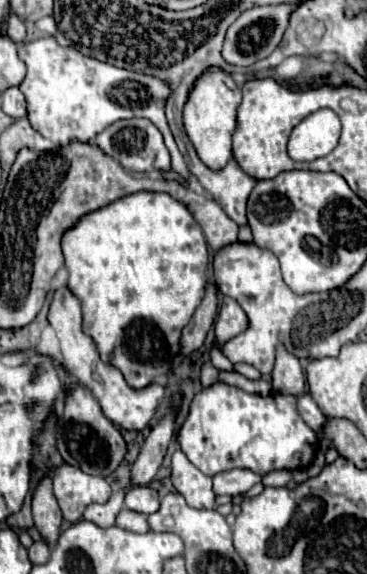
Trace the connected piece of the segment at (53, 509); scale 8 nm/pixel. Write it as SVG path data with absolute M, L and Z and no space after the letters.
M42 477L38 487L32 493L32 517L34 525L42 533L42 537L54 545L60 533L62 511L52 493L52 477Z

